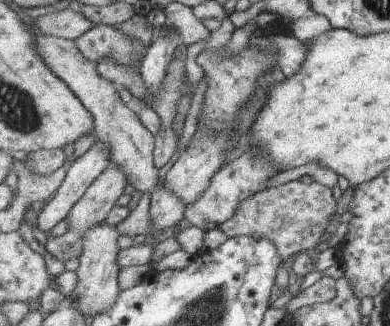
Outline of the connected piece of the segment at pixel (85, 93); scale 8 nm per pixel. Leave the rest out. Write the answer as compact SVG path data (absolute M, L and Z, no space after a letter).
M40 34L36 50L46 60L46 64L70 84L83 103L90 108L96 119L96 135L98 139L110 146L112 163L122 168L130 180L129 184L135 189L150 193L150 216L154 221L151 234L162 233L165 236L164 231L171 233L174 225L186 217L187 205L166 185L167 174L155 167L155 153L153 153L155 151L155 135L145 127L139 114L127 107L127 102L123 101L115 83L100 73L99 64L80 50L76 40Z

